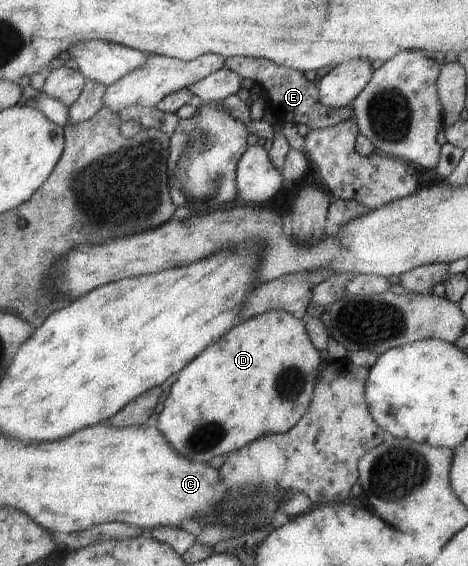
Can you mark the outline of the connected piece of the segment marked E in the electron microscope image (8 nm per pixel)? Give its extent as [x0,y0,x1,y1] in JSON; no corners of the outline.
[224,56,356,131]

